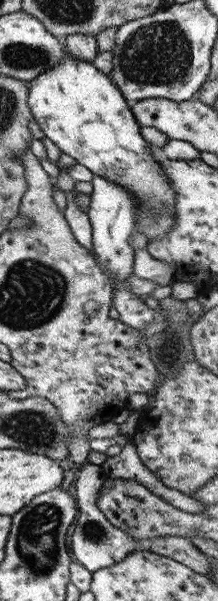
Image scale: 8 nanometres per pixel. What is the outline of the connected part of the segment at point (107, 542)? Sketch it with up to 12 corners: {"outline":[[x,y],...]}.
{"outline":[[97,459],[76,478],[74,560],[88,572],[140,551],[112,526],[95,500]]}

